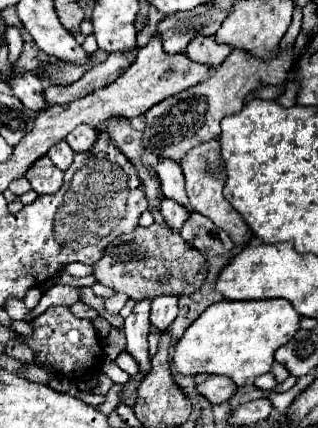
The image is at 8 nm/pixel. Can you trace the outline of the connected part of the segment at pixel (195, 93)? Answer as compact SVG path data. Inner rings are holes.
M232 50L226 62L212 72L206 82L200 82L176 96L170 96L146 112L146 128L142 144L158 158L170 158L180 164L188 150L220 136L220 120L242 110L248 94L262 86L280 86L286 82L288 70L294 66L292 50L278 52L272 60L258 60L242 50Z

